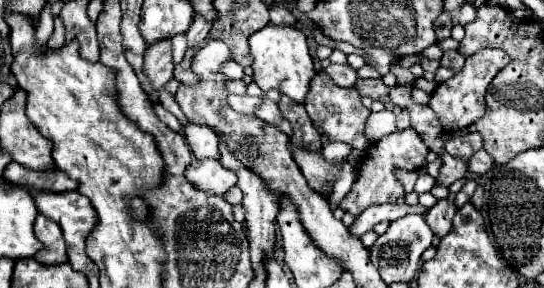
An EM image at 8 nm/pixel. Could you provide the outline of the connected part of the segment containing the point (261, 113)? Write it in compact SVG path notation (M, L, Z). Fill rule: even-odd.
M263 97L263 99L261 99L259 107L255 109L255 117L259 117L261 121L265 121L265 123L269 123L269 125L275 125L275 127L277 127L277 129L281 129L283 133L291 135L289 121L287 121L287 119L283 119L283 115L281 115L281 111L279 111L277 103L273 103L271 99L267 99L267 97Z

